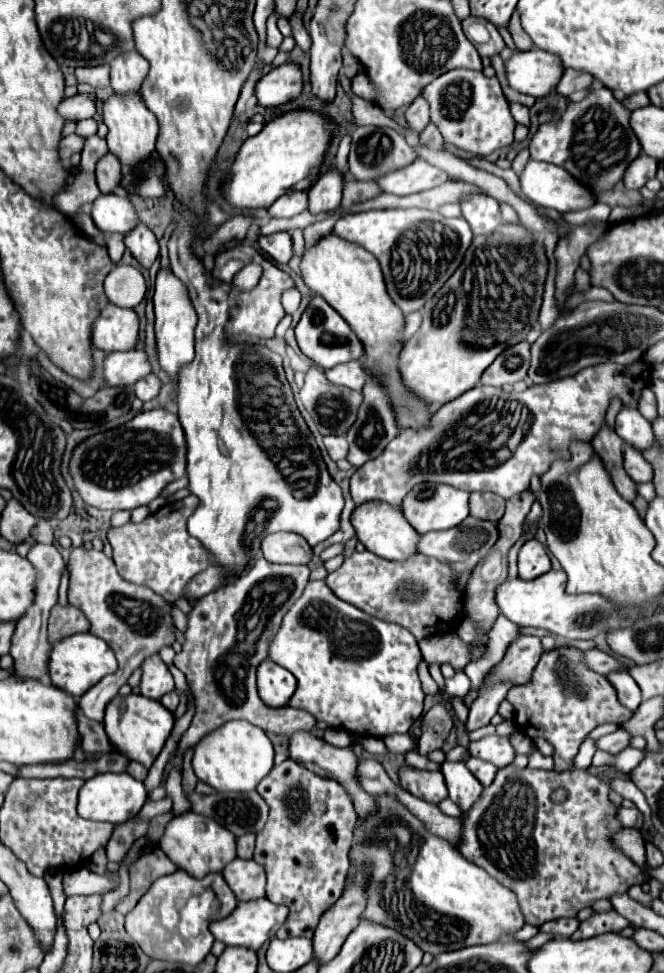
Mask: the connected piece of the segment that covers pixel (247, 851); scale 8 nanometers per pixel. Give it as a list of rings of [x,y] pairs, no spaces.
[[[244,834],[244,838],[238,838],[238,858],[250,860],[254,854],[254,834]]]

